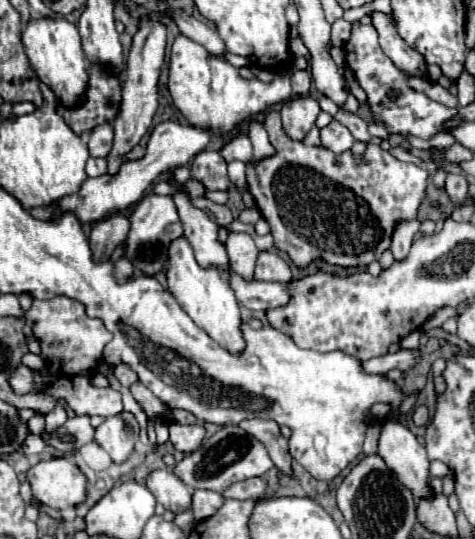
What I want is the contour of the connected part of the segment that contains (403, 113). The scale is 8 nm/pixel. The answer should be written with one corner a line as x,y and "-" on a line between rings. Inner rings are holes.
360,21
352,23
350,39
344,43
344,59
348,69
354,73
358,85
368,95
368,107
376,121
380,121
390,133
398,135
414,135
428,139
436,133
440,133
442,123
450,117
454,117
458,111
444,107
442,103
432,101
422,91
414,91
406,83
406,75
396,69
396,65
384,55
378,43
378,33
372,25
362,25

